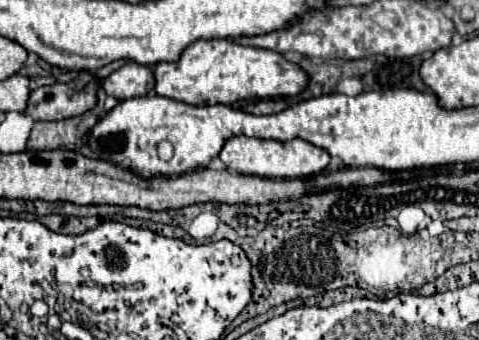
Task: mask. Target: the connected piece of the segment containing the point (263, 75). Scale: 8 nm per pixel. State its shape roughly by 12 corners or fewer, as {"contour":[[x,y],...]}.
{"contour":[[192,42],[154,92],[194,106],[296,96],[308,76],[274,50]]}

